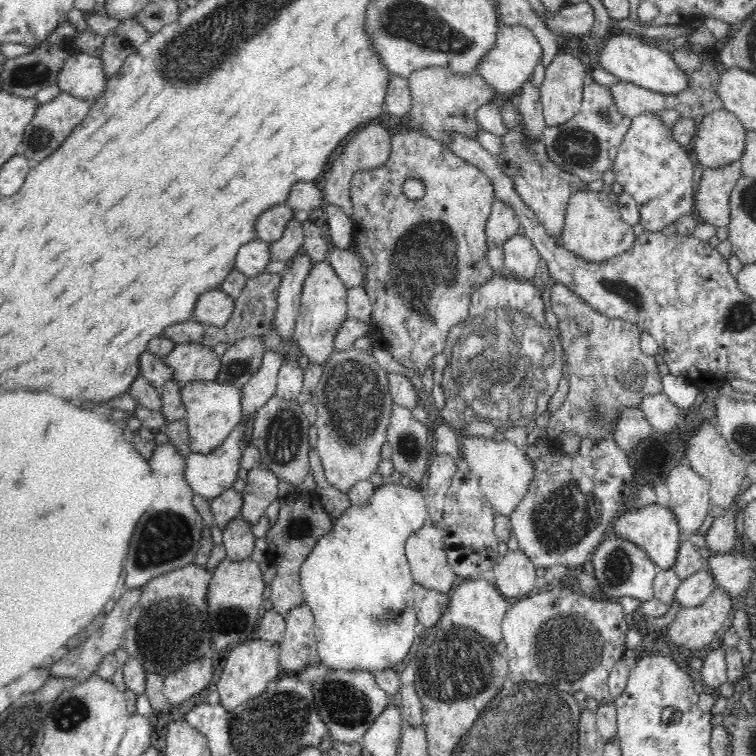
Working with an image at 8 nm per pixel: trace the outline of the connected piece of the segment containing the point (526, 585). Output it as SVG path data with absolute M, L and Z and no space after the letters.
M510 552L500 557L493 569L498 592L509 601L520 600L534 592L536 586L536 567L521 552Z

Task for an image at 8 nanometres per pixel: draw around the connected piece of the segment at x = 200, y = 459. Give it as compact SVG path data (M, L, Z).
M257 410L254 414L248 414L246 419L243 419L236 425L230 436L211 453L190 453L185 458L184 464L184 479L187 480L189 488L198 496L203 496L206 500L211 500L220 496L225 490L232 489L234 482L236 482L238 470L241 468L241 456L243 450L246 448L247 436L245 430L249 424L255 421L257 417Z

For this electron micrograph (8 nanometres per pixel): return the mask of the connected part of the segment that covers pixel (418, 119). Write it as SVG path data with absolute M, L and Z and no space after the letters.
M442 67L416 70L407 82L412 103L411 125L422 128L424 134L434 137L448 148L458 133L468 139L477 140L478 133L484 130L479 125L476 111L499 96L496 88L480 76L453 76L451 70Z

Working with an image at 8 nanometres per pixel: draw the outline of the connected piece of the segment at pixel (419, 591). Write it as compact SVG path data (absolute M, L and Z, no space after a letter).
M415 584L413 588L415 597L415 612L418 620L428 628L440 622L440 618L449 606L449 599L446 594L441 594L436 590L428 590L422 585Z

